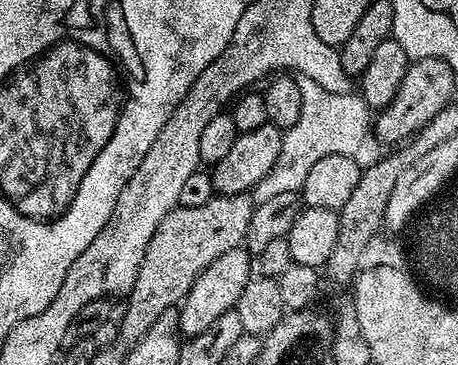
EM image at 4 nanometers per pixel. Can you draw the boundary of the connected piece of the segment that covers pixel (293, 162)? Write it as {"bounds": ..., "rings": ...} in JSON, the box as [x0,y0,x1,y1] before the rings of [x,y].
{"bounds":[251,76,371,205],"rings":[[[298,76],[299,96],[303,98],[303,107],[299,111],[299,119],[295,127],[284,130],[279,159],[275,159],[275,167],[259,179],[259,183],[251,190],[253,204],[258,205],[267,199],[291,191],[300,193],[303,179],[307,179],[311,166],[326,155],[360,154],[361,144],[365,136],[371,133],[371,110],[356,92],[336,93],[327,91],[315,83],[315,79]]]}

